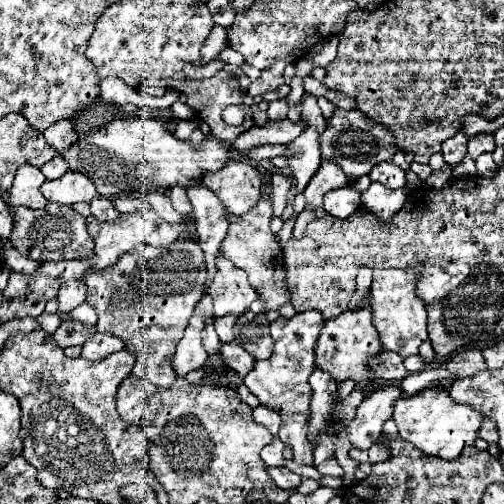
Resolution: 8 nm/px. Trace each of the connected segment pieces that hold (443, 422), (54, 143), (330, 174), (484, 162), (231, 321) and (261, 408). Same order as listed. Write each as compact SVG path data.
M429 387L413 397L397 399L393 419L397 423L401 439L413 443L423 453L453 461L463 451L465 445L473 445L473 441L477 439L483 415L469 405L455 403L445 389Z
M65 119L65 121L57 121L57 125L51 125L49 129L43 131L43 135L45 135L45 141L47 141L51 147L59 149L59 151L67 149L73 141L77 141L75 129L73 129L71 121L67 121L67 119Z
M323 161L319 171L313 175L313 179L309 181L309 185L305 187L303 195L305 195L305 203L309 207L321 207L321 197L327 191L339 189L347 185L347 177L341 171L339 165L333 165L333 161Z
M483 153L481 157L475 159L475 163L477 163L477 175L479 177L493 177L497 171L497 163L493 161L491 153Z
M231 313L225 315L225 317L215 319L215 329L217 329L217 335L219 335L221 341L233 341L235 339L235 335L233 335L235 321L237 321L237 317L233 317Z
M257 405L253 409L253 419L257 423L265 425L273 435L277 435L277 431L279 431L279 413L277 411L273 411L273 409L265 407L265 405Z

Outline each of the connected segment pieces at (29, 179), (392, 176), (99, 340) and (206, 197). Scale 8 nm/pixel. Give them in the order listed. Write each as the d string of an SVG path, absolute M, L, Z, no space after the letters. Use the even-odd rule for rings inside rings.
M21 165L15 173L13 187L9 189L9 211L12 213L17 205L25 205L29 209L41 209L47 205L45 197L41 195L41 185L45 183L45 175L39 167Z
M383 161L381 165L375 165L369 173L371 181L379 181L385 187L391 189L399 189L405 187L405 171L399 169L397 165L393 165L391 161Z
M95 333L85 345L83 345L83 357L85 359L91 359L91 361L97 361L97 359L103 359L115 351L121 351L125 345L121 339L117 339L115 335L109 335L109 333Z
M197 181L197 185L189 185L187 197L193 205L197 243L205 253L205 265L211 273L215 273L215 255L229 229L229 221L225 221L227 211L221 205L219 197L213 195L213 191L203 185L203 181Z

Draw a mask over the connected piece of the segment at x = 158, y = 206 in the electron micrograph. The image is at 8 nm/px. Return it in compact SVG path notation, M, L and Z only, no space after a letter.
M149 191L145 197L147 197L147 201L151 203L151 207L153 207L161 217L165 217L165 221L177 223L177 221L181 219L179 213L171 207L171 201L169 201L169 197L167 197L165 193L161 193L161 191Z

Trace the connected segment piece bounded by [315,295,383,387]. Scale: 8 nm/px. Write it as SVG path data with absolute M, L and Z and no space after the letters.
M367 295L357 311L345 311L339 317L329 319L329 325L325 327L317 343L317 361L315 361L317 369L327 371L337 383L345 379L353 379L357 385L363 383L365 387L369 387L373 383L369 381L369 377L373 375L369 373L369 357L377 357L377 353L381 353L383 349L383 345L379 343L381 339L373 329L371 317L373 317L371 295Z

